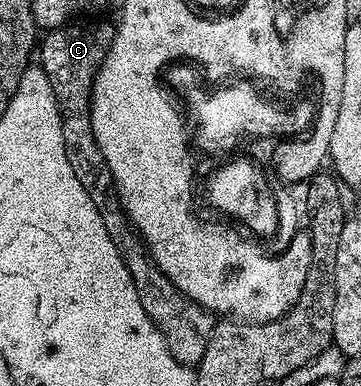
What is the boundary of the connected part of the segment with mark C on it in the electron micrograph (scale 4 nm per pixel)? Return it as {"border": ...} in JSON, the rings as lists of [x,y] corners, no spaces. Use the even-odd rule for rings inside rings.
{"border":[[[83,19],[78,23],[62,25],[60,29],[52,29],[42,38],[37,49],[37,61],[49,75],[49,83],[53,87],[53,95],[59,104],[59,113],[63,116],[61,131],[65,135],[65,155],[69,155],[69,167],[73,167],[73,175],[81,179],[81,187],[89,191],[93,203],[103,214],[105,231],[114,237],[119,246],[119,254],[127,265],[129,275],[135,284],[137,295],[157,331],[165,339],[169,347],[169,355],[177,359],[177,363],[188,367],[198,367],[205,355],[205,347],[209,347],[211,332],[217,321],[208,309],[203,309],[193,299],[189,299],[178,287],[159,270],[157,263],[138,233],[123,212],[118,196],[113,192],[111,172],[101,155],[101,147],[97,147],[97,139],[93,139],[91,126],[91,88],[95,82],[97,71],[109,51],[115,38],[115,25],[107,19]]]}

